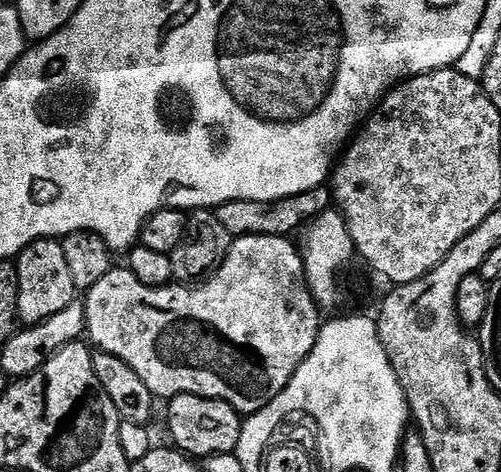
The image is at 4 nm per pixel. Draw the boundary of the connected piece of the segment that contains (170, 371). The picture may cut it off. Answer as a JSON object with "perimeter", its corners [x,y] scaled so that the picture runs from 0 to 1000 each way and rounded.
{"perimeter":[[[557,500],[467,504],[465,523],[457,530],[453,551],[435,568],[425,587],[409,591],[399,602],[295,606],[279,597],[255,568],[222,570],[214,576],[214,585],[206,585],[206,593],[198,593],[198,602],[184,606],[166,631],[176,722],[200,748],[238,754],[238,763],[246,763],[250,771],[261,771],[261,780],[269,780],[269,788],[275,790],[277,805],[285,805],[285,814],[293,814],[293,822],[301,822],[307,845],[335,847],[359,835],[387,835],[407,843],[445,847],[469,862],[473,875],[483,881],[517,873],[527,860],[541,856],[541,847],[549,847],[549,839],[557,839],[557,831],[565,831],[565,822],[573,822],[581,797],[601,778],[605,763],[621,746],[621,737],[629,737],[629,720],[645,689],[643,659],[625,631],[625,621],[619,619],[609,591],[609,561],[601,549],[599,528],[587,515],[583,521],[581,515],[577,504],[559,504]]]}

